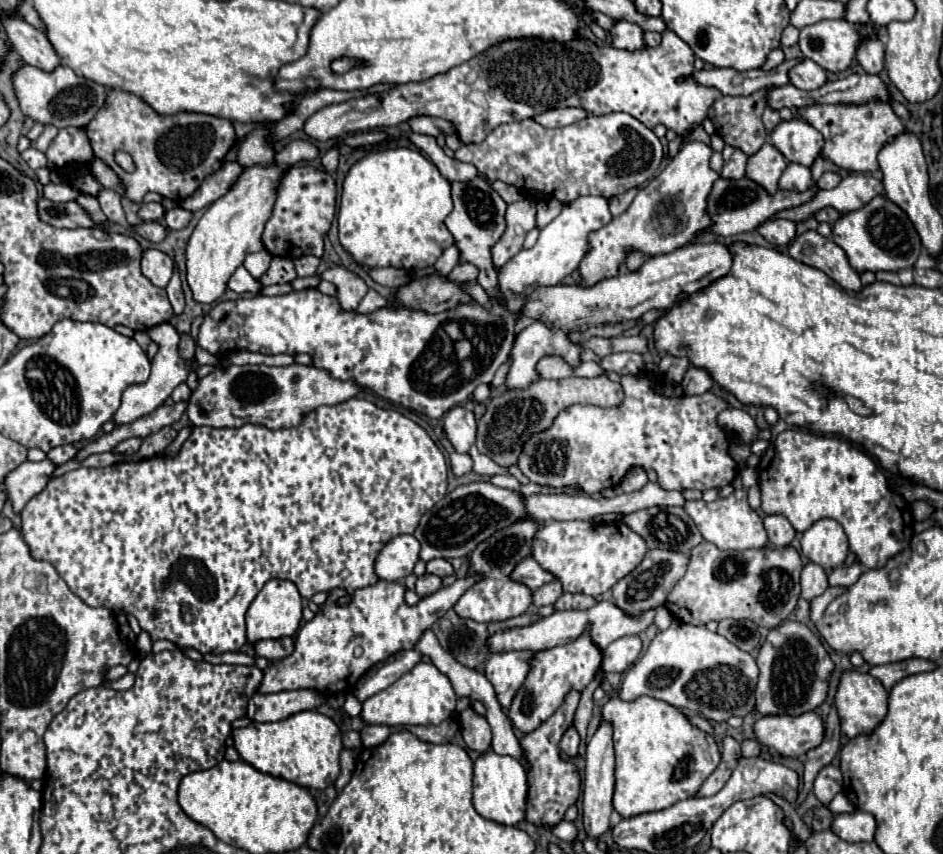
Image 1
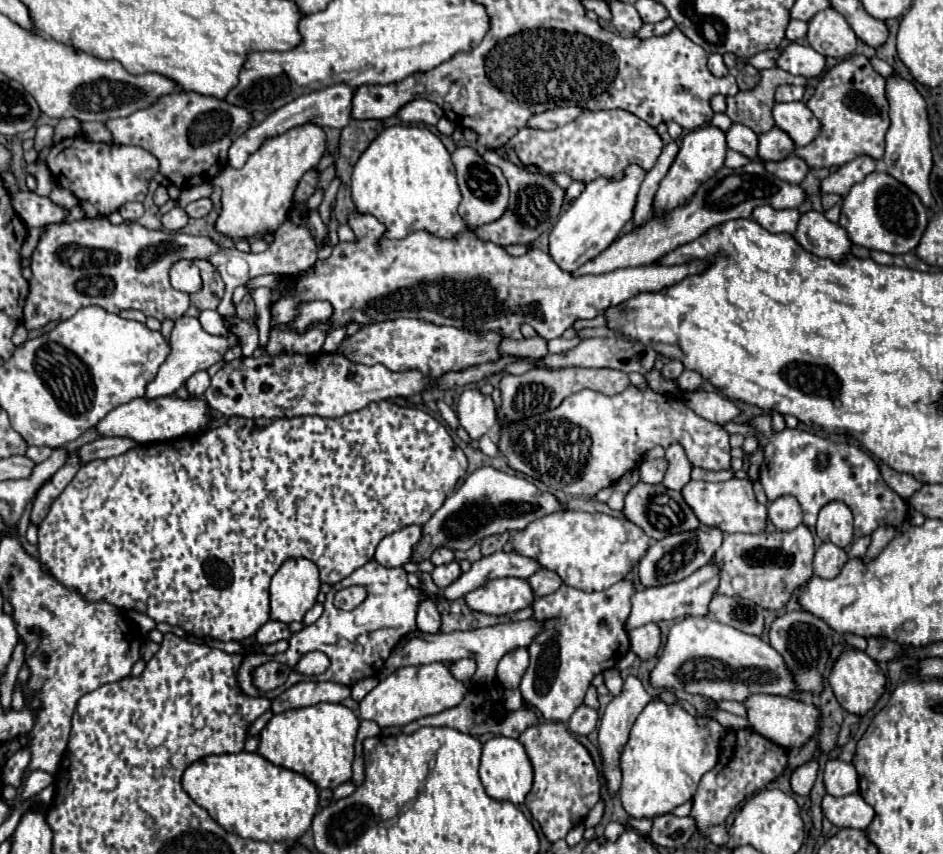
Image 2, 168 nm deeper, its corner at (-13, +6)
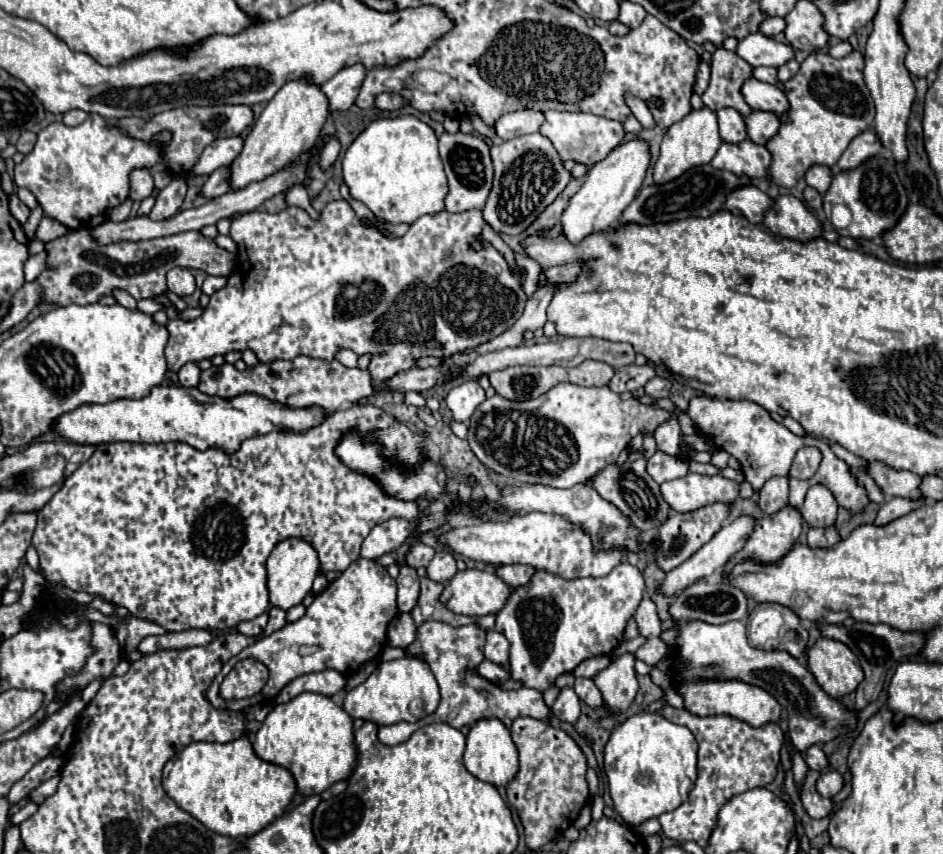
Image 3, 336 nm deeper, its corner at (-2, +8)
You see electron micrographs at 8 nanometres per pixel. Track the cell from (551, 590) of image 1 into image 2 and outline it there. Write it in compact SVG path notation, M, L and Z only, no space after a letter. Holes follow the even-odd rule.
M540 569L538 573L534 573L530 579L528 579L530 587L534 589L536 597L544 597L544 595L550 595L552 591L556 591L560 585L562 585L562 579L560 575L556 575L554 571L548 571L548 569Z

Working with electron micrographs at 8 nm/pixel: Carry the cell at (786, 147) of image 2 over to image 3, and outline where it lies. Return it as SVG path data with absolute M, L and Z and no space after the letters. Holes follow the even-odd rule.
M751 111L745 117L745 125L747 125L747 135L753 143L757 145L765 145L779 129L779 115L777 113L769 113L769 111Z

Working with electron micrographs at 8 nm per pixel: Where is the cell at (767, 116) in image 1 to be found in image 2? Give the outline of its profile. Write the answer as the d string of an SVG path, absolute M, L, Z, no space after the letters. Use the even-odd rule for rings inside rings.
M782 85L776 91L776 103L790 103L790 101L800 101L804 95L804 87L794 87L794 85Z

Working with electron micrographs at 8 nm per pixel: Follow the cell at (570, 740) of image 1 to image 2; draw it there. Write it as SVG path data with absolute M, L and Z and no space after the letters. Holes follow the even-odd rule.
M580 705L570 717L568 727L574 735L590 735L596 729L596 723L598 723L598 713L592 707Z

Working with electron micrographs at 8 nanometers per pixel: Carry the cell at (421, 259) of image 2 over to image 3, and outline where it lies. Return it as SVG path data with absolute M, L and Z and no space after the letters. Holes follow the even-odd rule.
M343 199L325 205L325 209L319 213L319 219L311 219L311 215L301 207L285 207L279 213L267 213L267 211L241 213L233 219L231 233L229 233L231 239L237 243L237 265L233 267L233 273L229 273L227 285L211 295L207 309L195 321L185 323L181 319L173 319L167 323L167 331L169 331L169 343L165 347L167 367L171 371L179 371L189 361L199 363L199 361L211 359L215 355L225 355L229 351L245 351L245 349L251 349L261 363L269 363L269 361L277 361L277 359L291 361L299 355L307 355L307 357L315 357L315 359L323 359L323 361L333 361L337 351L351 349L359 357L365 353L373 353L371 363L369 363L369 373L373 373L375 381L387 381L389 377L395 377L397 373L401 373L401 369L411 369L417 363L417 359L421 359L421 357L449 357L457 351L477 347L477 345L505 333L517 321L517 317L521 317L523 307L527 303L527 297L519 285L519 277L515 273L511 273L507 261L493 245L483 241L481 251L469 249L469 243L475 241L475 237L481 233L483 223L485 223L485 219L483 219L481 209L469 209L465 213L449 213L447 209L443 209L441 213L423 215L421 219L417 219L411 225L411 229L407 231L407 235L387 239L377 229L361 225L355 211Z

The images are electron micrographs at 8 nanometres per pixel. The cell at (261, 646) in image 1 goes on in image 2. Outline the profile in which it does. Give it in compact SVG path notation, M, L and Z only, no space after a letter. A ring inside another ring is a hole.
M268 621L258 633L256 633L256 639L260 645L270 645L270 643L276 643L280 639L290 639L290 629L286 623L280 623L280 621Z

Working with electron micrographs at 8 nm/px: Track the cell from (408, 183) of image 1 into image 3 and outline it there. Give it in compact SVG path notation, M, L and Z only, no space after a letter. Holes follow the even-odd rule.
M415 115L375 119L365 131L361 131L343 155L343 179L351 189L351 197L363 201L377 219L383 219L391 225L413 223L421 215L441 211L445 207L443 201L449 191L443 163L437 151L435 131Z

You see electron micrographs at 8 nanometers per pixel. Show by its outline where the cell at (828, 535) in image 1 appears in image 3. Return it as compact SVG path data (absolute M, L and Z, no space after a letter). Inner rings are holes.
M813 485L799 511L811 527L829 527L837 519L837 501L825 485Z

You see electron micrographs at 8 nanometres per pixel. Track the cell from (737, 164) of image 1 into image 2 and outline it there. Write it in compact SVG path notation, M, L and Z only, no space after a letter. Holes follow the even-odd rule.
M734 123L726 133L726 141L732 151L738 151L748 159L758 157L758 135L750 127Z

